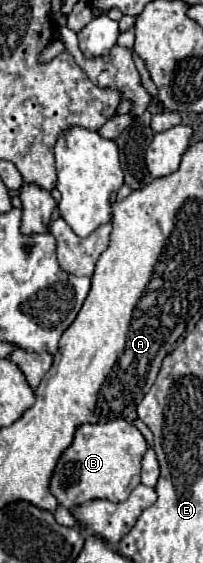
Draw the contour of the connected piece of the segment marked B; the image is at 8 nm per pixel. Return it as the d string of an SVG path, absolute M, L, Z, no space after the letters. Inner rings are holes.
M114 419L102 425L80 425L72 445L58 461L50 491L66 509L90 499L108 499L120 503L140 483L140 461L146 449L148 443L144 435L126 419Z

